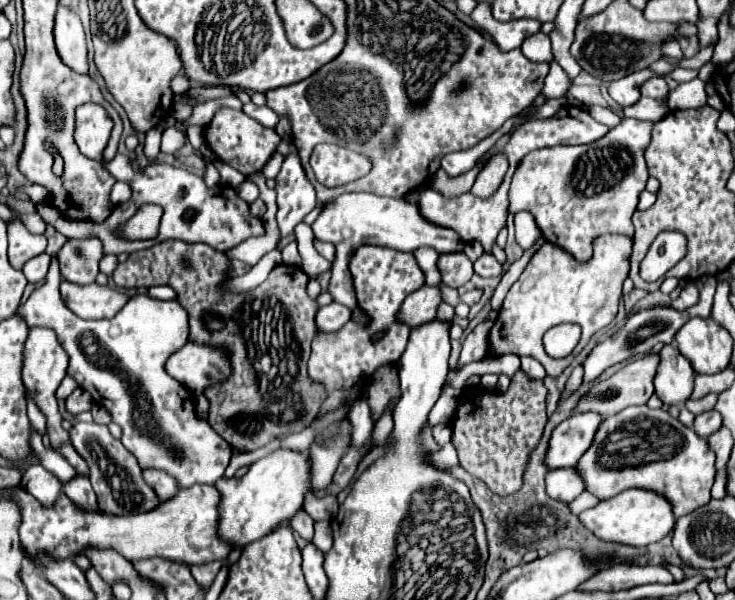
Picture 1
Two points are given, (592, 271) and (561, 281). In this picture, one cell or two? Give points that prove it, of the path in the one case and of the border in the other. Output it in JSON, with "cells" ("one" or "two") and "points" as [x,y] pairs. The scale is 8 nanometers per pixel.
{"cells":"one","points":[[575,280]]}

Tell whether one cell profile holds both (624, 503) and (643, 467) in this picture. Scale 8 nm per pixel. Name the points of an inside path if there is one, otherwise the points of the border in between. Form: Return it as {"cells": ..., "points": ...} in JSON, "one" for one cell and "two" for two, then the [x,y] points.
{"cells":"two","points":[[599,500],[615,497],[626,489],[647,489],[648,491],[659,493],[662,497],[669,500],[674,517],[677,520]]}

